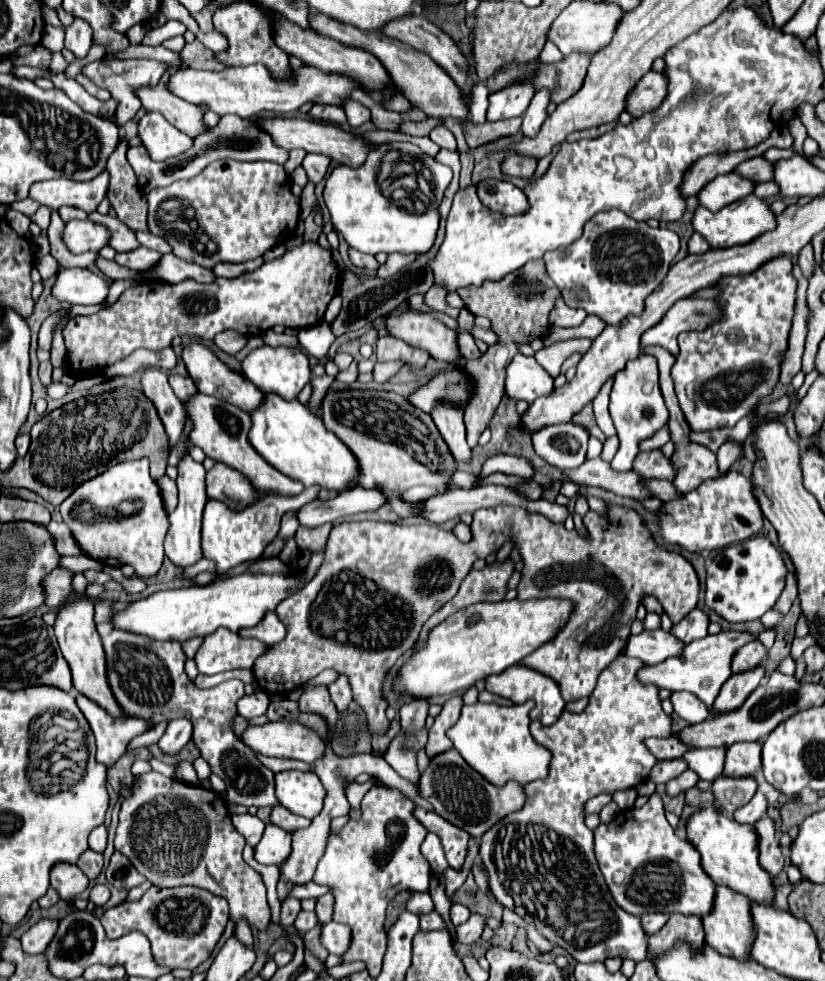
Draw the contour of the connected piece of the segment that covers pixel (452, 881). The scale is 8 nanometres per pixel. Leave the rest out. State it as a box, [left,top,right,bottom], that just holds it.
[444,852,474,900]

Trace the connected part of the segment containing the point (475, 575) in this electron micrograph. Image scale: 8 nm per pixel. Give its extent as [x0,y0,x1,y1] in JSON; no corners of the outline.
[414,560,514,652]

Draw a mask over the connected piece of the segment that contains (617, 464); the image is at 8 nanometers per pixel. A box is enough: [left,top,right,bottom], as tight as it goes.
[610,356,668,472]

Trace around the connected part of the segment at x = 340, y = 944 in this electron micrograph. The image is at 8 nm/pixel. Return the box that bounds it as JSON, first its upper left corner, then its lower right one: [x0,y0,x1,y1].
[322,924,352,954]

